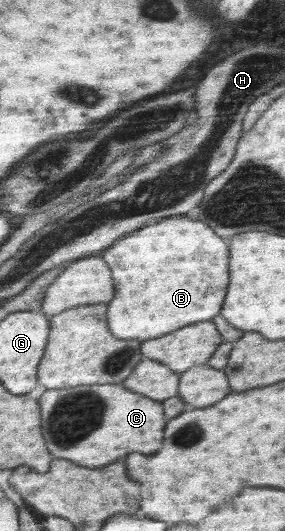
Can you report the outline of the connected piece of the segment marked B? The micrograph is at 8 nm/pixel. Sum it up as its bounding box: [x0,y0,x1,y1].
[100,216,230,341]

